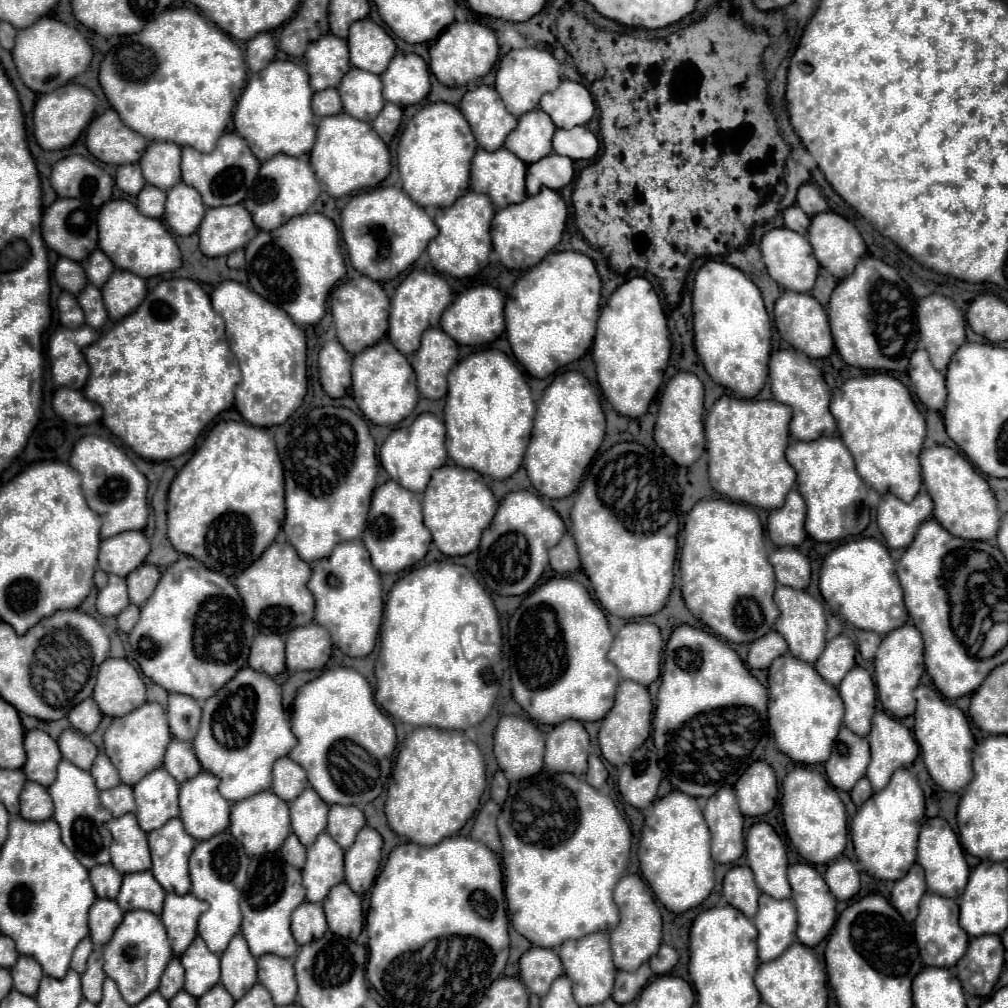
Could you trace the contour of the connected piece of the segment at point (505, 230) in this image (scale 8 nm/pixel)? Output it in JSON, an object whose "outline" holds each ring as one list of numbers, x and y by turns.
{"outline":[[542,187,538,195,528,195,522,203,496,211,492,219,492,247,500,255,502,265,508,269,528,269,538,265,552,251,552,247,560,243,566,215,566,203,548,187]]}

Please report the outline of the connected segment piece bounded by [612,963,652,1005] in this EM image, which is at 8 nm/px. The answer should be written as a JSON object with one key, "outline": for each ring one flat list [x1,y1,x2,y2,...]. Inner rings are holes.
{"outline":[[644,963,638,971,628,973,628,971,618,971,616,973,616,983,614,983,614,993,612,999,622,1005,622,1003,630,1003,640,989,648,983,648,979,652,977,652,971,648,967,648,963]]}

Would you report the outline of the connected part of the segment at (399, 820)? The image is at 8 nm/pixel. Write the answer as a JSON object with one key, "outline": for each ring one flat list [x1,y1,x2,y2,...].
{"outline":[[418,727,402,743,386,795,386,817,394,833,418,845,434,845,454,835,474,815,486,789,484,757,462,731]]}

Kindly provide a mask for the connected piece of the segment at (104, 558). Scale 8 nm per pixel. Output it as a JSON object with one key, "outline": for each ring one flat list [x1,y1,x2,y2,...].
{"outline":[[124,531,114,539,100,543,98,565,106,573,126,577,130,571,140,567,150,551,150,543,142,531]]}

